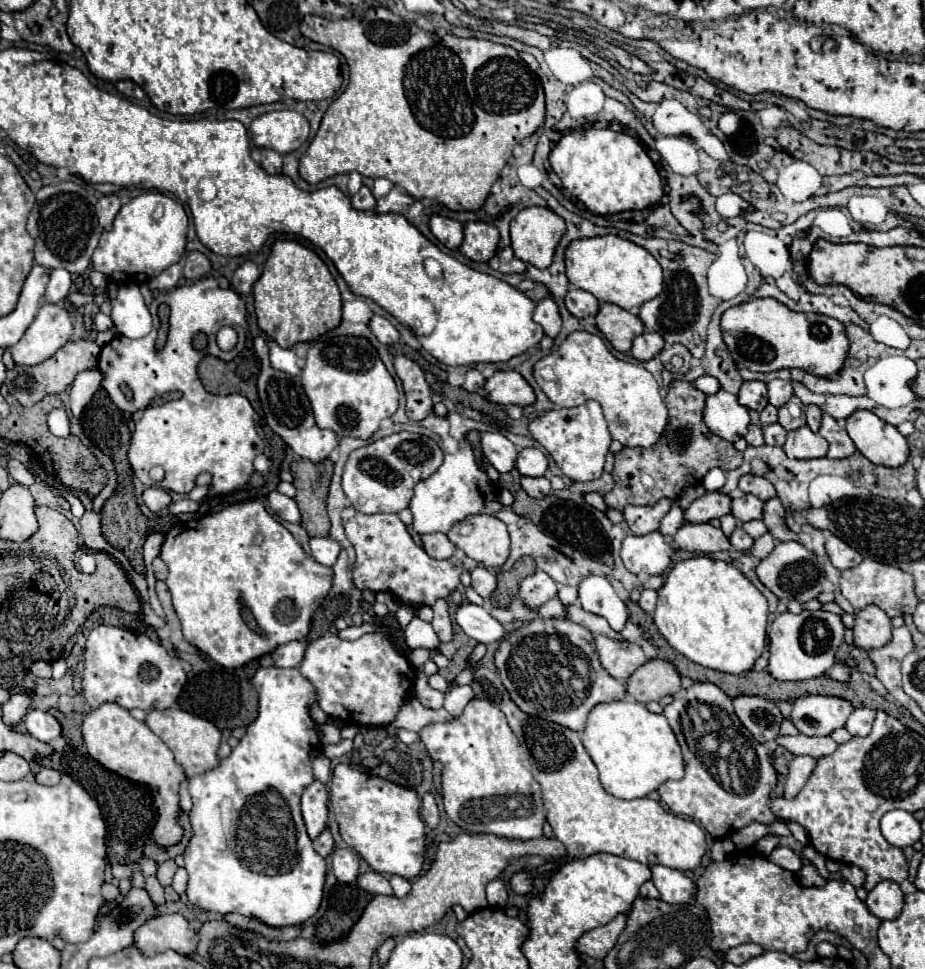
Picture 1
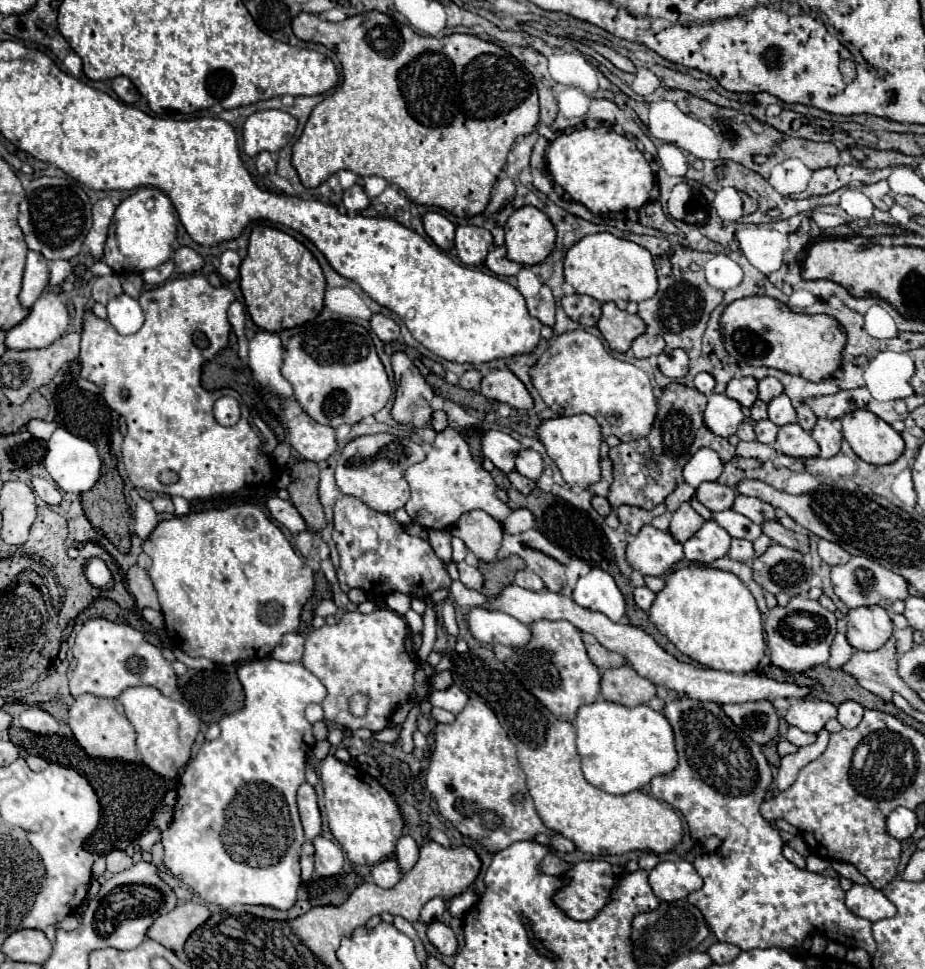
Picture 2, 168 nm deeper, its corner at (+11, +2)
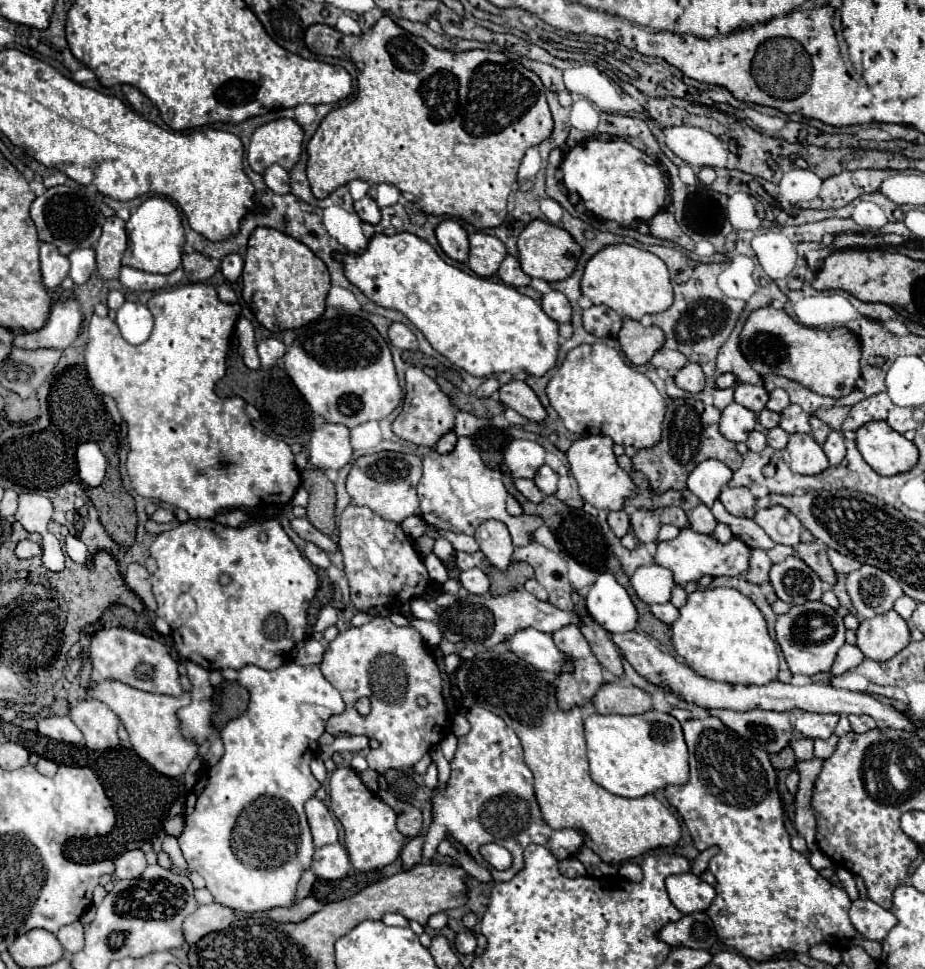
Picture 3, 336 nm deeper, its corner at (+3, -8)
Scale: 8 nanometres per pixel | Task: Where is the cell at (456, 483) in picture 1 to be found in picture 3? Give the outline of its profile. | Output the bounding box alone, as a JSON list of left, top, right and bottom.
[417,436,543,546]

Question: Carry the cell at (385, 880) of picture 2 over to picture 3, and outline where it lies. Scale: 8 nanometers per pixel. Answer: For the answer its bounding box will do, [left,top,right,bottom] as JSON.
[401,836,423,870]

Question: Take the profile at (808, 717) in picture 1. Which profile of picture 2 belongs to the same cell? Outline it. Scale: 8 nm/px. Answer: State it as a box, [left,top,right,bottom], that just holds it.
[785,702,837,732]

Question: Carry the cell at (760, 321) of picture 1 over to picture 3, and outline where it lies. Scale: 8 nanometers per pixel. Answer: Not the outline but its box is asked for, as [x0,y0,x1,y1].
[741,306,861,398]

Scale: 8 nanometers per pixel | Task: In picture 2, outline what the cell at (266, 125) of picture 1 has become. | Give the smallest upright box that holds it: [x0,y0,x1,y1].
[243,110,297,158]

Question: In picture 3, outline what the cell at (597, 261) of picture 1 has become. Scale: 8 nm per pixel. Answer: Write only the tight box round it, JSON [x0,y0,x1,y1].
[581,244,673,320]

